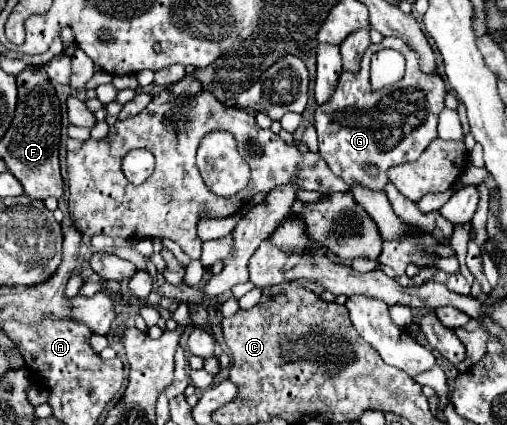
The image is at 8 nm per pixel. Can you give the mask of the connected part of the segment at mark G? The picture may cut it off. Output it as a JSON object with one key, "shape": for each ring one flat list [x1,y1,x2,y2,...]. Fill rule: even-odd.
{"shape":[[384,38,380,44,370,44,368,50,364,52,360,72,356,72,356,74,342,72,338,90,334,92,332,100,326,102,326,106,320,106,316,110,316,130,318,130,318,144,320,144,322,158,326,160,326,164,330,166,330,170,336,176,344,178,346,184,352,186,352,184,360,182,372,190,382,190,388,182,388,176,386,176,388,168,416,160,428,148,428,144,438,136,436,134,436,118,444,110,444,94,446,94,444,80,438,74,422,74,420,66,418,66,418,56,400,38],[382,48,398,50,406,58,406,74,398,84,392,84,390,90,374,92,370,86,370,58,372,58,372,54,376,54],[366,164,376,166,378,174,370,176,364,170]]}

